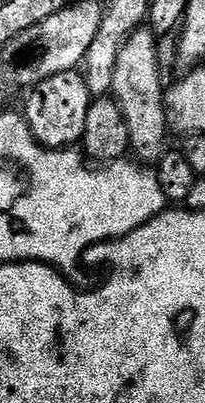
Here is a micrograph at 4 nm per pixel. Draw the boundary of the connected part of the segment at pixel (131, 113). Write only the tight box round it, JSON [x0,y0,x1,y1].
[110,27,169,161]

